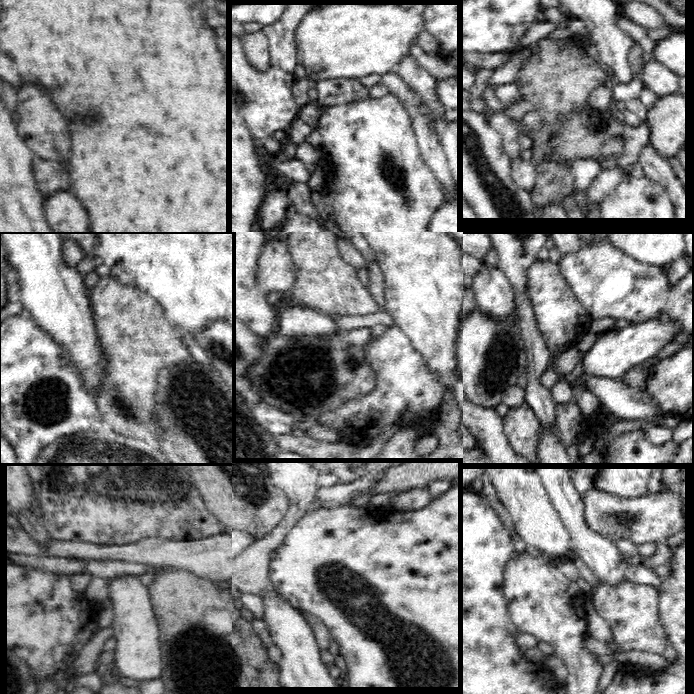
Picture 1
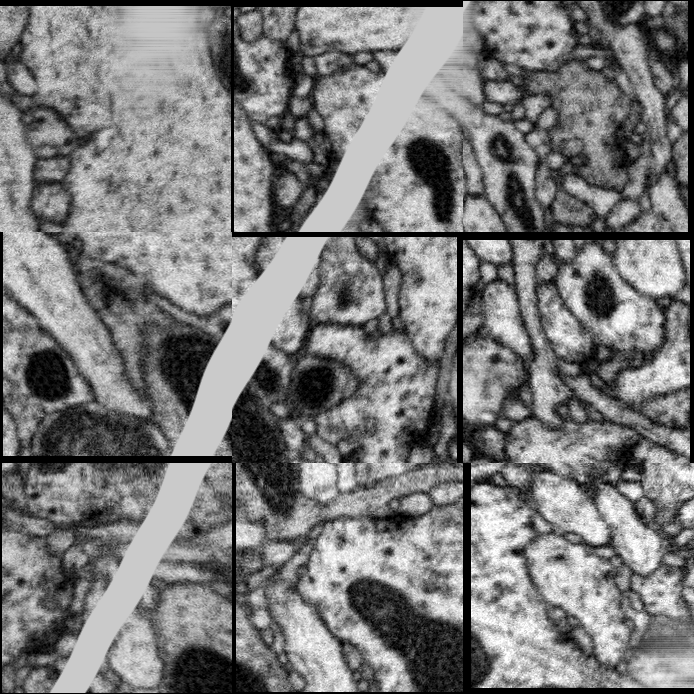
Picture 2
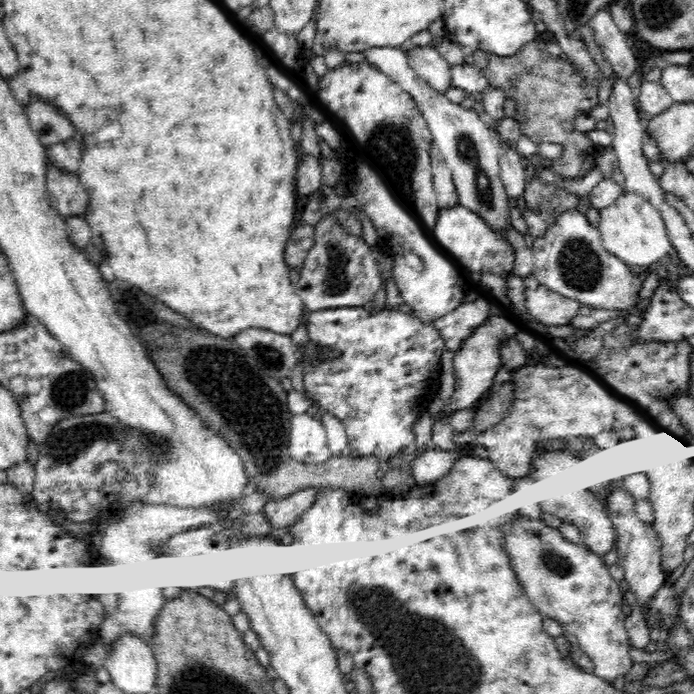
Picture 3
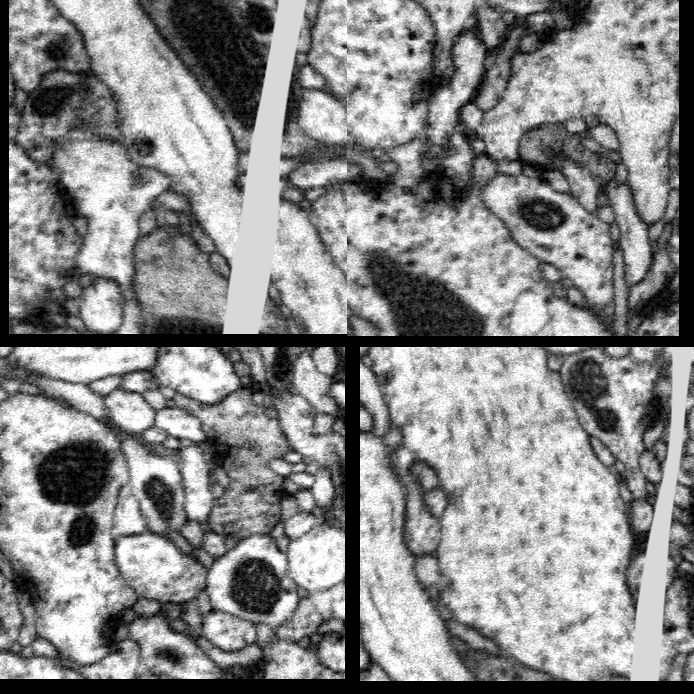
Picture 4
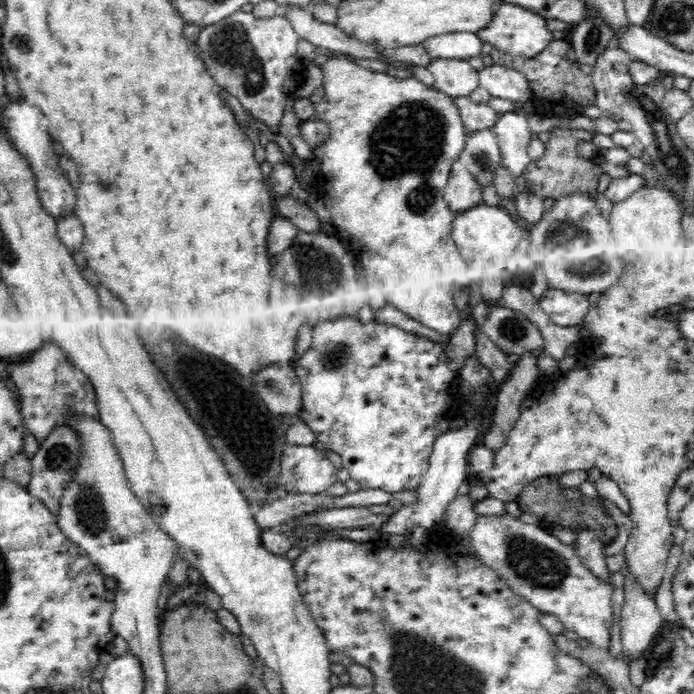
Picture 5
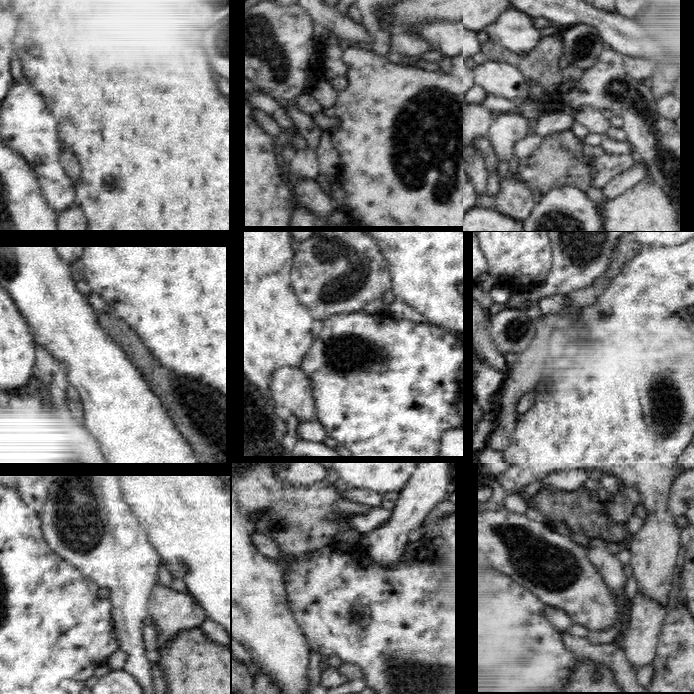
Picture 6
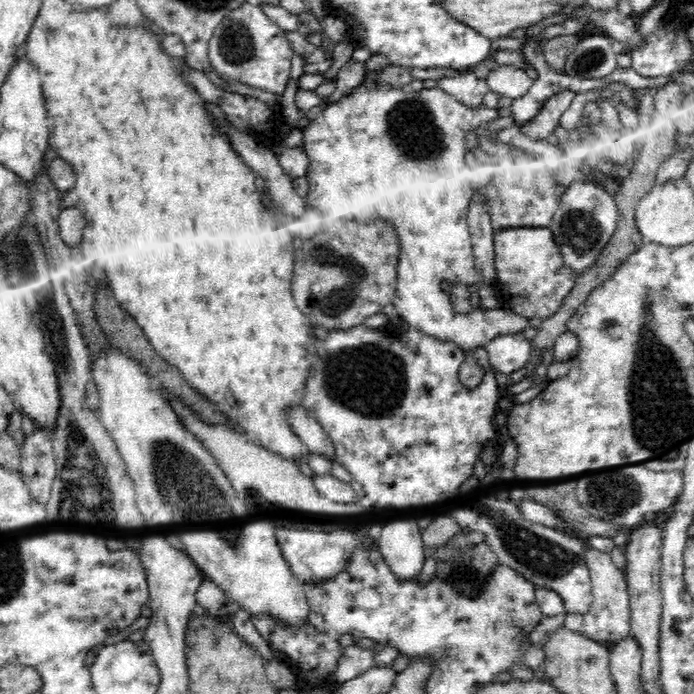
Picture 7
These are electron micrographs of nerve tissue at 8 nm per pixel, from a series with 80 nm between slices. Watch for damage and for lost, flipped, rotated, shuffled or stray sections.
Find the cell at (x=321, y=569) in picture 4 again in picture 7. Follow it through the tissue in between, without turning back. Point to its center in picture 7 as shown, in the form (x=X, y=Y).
(x=670, y=216)

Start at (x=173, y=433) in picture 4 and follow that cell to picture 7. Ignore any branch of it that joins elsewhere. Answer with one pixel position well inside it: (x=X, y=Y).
(x=509, y=82)

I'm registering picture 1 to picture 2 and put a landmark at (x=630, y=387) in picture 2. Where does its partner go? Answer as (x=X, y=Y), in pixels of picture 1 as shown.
(x=608, y=351)

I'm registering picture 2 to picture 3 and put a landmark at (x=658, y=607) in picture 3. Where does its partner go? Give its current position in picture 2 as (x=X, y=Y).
(x=658, y=590)

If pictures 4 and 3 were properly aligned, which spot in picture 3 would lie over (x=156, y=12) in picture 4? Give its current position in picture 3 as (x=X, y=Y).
(x=167, y=359)

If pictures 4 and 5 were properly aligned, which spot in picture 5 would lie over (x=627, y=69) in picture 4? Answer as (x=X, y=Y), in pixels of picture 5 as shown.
(x=636, y=422)

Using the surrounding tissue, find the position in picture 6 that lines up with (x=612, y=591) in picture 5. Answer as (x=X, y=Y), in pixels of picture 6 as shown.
(x=620, y=589)

